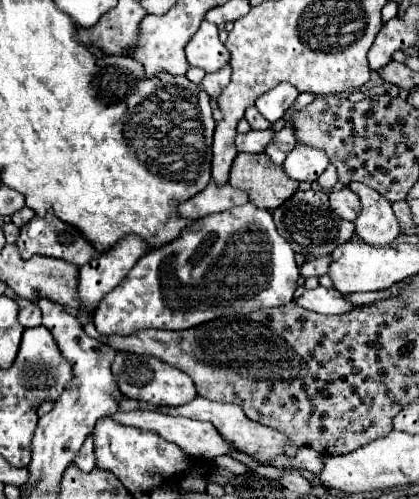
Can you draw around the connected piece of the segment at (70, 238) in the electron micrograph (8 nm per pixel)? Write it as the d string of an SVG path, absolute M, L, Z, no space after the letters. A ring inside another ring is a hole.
M51 209L45 213L45 217L33 217L27 225L21 227L19 239L17 239L17 247L21 257L29 259L31 255L47 255L47 257L55 257L61 261L67 261L71 265L85 265L87 261L91 261L93 257L99 257L99 249L95 249L79 229L75 229L69 223L63 223L59 217L55 217L55 213L51 213Z

